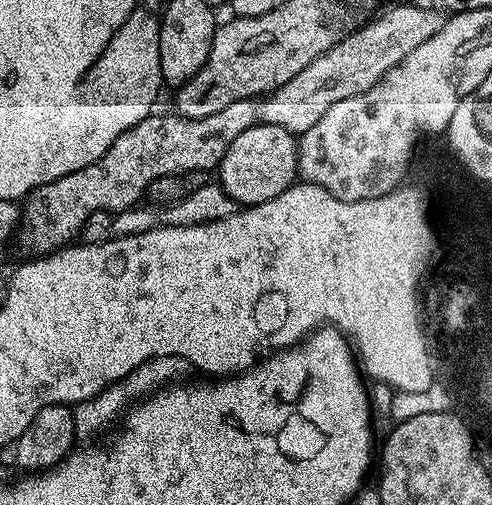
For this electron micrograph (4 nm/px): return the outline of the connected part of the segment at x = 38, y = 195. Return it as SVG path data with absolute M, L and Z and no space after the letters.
M255 99L230 102L226 110L218 110L218 114L210 114L206 118L186 118L179 114L159 116L153 114L138 122L138 126L130 126L126 134L118 134L106 154L98 158L98 162L90 162L82 170L74 170L54 182L46 182L28 193L22 204L22 219L18 225L18 240L32 254L47 254L57 251L81 235L82 229L90 217L99 212L113 214L135 208L145 199L150 182L163 176L183 176L190 172L211 173L219 169L226 150L230 150L230 142L242 134L242 130L250 130L260 119L260 110Z

